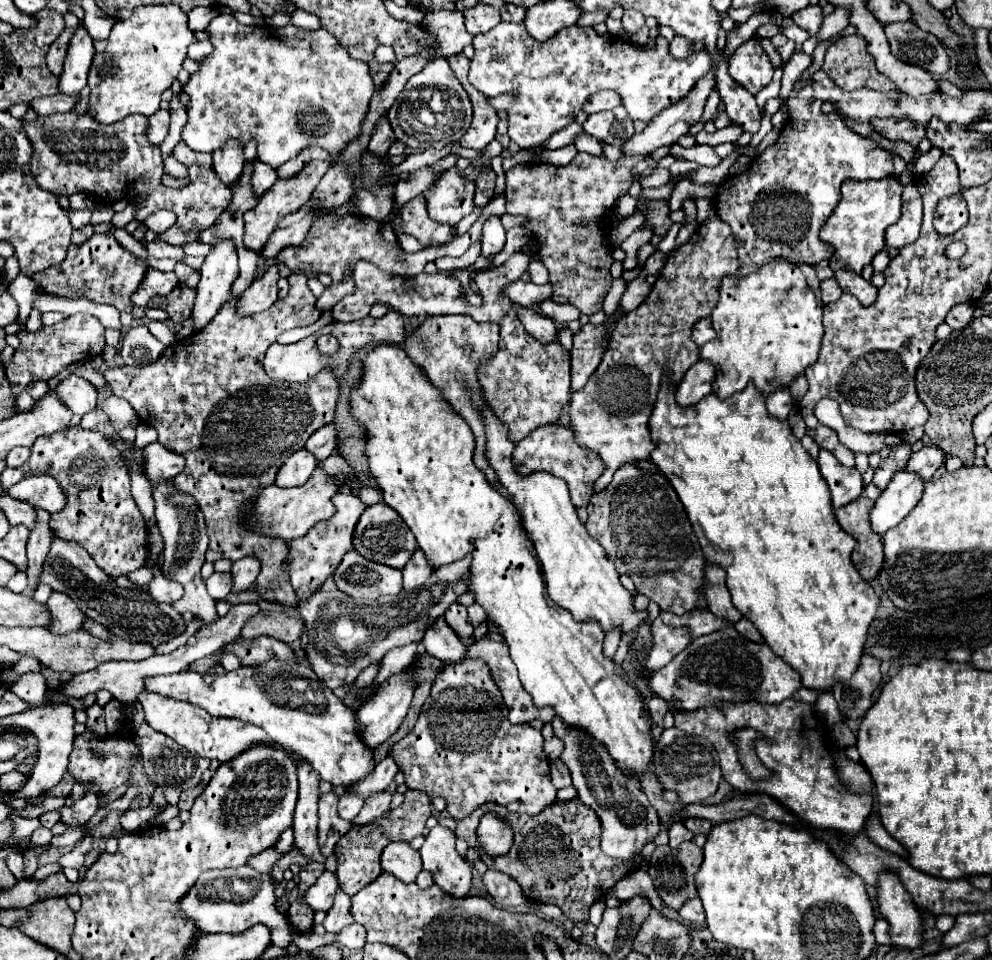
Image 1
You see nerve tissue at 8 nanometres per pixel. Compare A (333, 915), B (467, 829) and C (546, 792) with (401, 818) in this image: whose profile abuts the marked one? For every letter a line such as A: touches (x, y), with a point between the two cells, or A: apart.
A: touches (344, 891)
B: apart
C: touches (420, 791)

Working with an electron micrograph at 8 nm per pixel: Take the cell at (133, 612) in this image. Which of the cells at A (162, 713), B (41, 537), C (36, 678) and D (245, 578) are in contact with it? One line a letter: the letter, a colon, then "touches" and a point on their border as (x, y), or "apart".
A: apart
B: touches (45, 560)
C: apart
D: apart

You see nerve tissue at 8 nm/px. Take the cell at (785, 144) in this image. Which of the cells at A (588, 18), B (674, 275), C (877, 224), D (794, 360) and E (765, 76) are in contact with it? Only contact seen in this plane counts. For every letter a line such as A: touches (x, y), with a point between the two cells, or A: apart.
A: apart
B: touches (733, 234)
C: touches (837, 204)
D: touches (782, 258)
E: apart

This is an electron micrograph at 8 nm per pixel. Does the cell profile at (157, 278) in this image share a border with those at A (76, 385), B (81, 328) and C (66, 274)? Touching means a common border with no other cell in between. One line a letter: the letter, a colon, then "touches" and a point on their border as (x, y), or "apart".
A: apart
B: apart
C: touches (138, 287)

